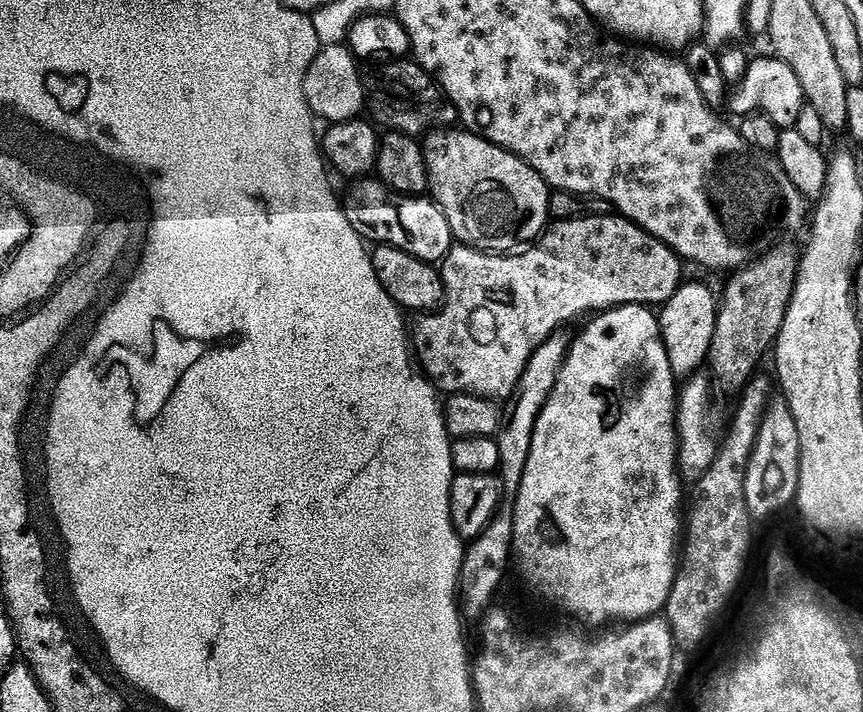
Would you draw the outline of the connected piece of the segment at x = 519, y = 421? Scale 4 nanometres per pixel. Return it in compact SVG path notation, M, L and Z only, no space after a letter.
M560 334L551 336L545 344L538 346L538 350L530 358L528 368L520 379L520 387L514 396L516 405L512 408L512 416L510 412L510 417L495 437L500 454L502 479L509 489L519 488L522 482L526 462L530 458L532 435L536 429L540 411L544 408L544 403L552 396L552 391L556 389L556 379L560 376L560 368L564 365L564 361L568 359L570 344L567 339L564 341L562 336Z

